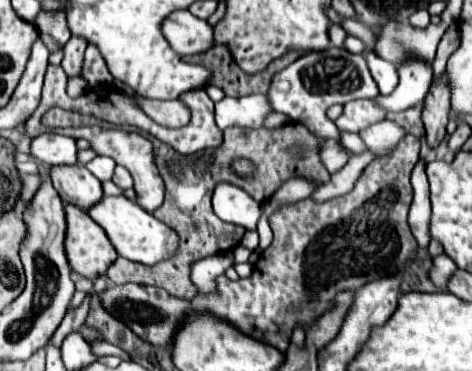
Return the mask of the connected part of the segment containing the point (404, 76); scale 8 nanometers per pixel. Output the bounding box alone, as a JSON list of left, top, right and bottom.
[373,57,433,111]

